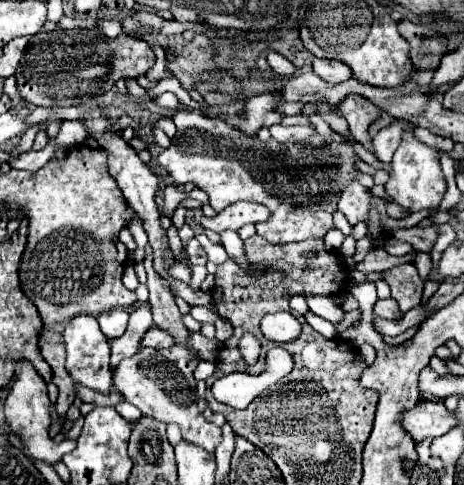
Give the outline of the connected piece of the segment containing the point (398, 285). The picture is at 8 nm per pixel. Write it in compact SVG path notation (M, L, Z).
M402 263L372 275L374 275L374 281L378 281L380 277L390 285L392 297L398 301L402 313L408 313L410 309L416 309L420 305L424 281L418 277L418 271L412 263Z

